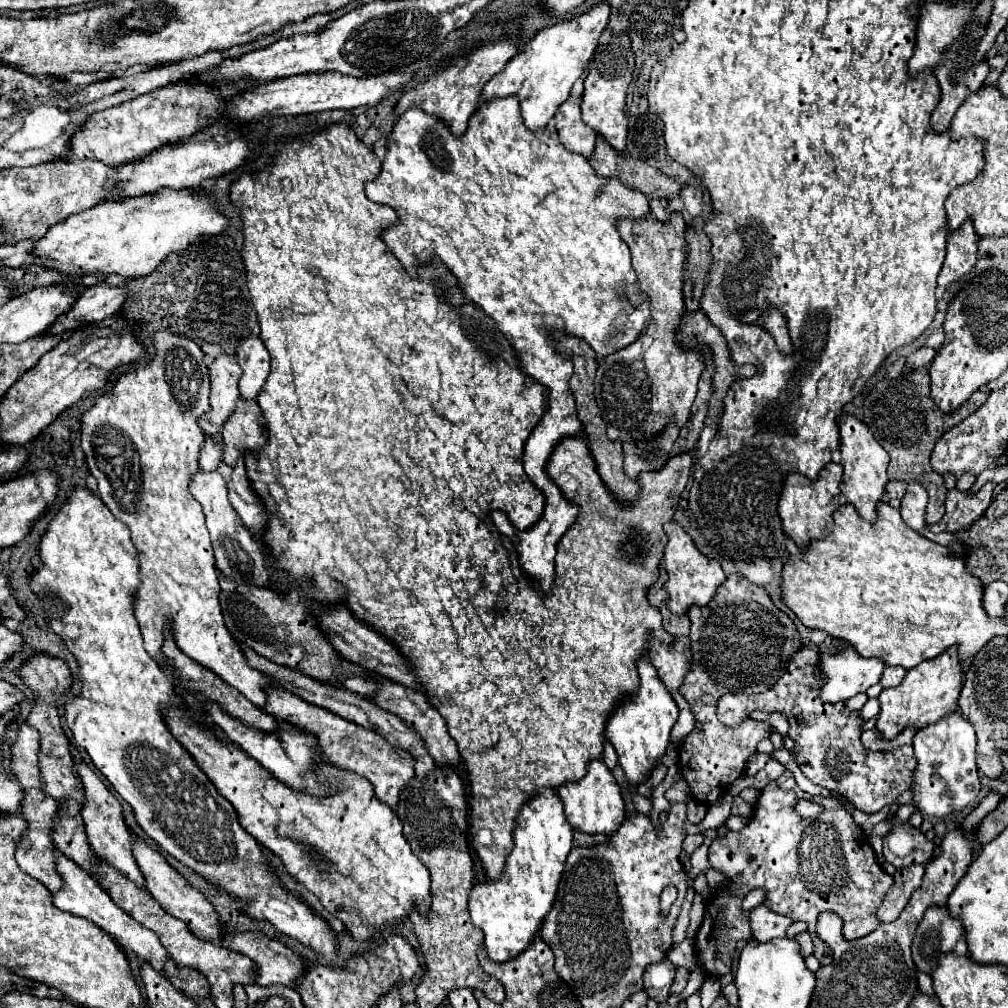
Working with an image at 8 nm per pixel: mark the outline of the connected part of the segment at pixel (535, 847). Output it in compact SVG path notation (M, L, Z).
M540 789L538 795L522 807L514 829L514 849L502 877L474 885L468 899L472 923L484 931L484 947L490 961L512 961L536 939L546 915L554 907L562 871L572 849L572 835L574 829L564 819L564 805L556 791Z

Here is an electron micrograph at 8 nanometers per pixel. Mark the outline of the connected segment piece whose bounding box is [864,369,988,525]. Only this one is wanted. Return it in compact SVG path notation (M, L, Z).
M916 369L908 375L902 375L900 379L884 379L870 387L866 399L864 399L864 423L874 433L874 437L880 441L880 445L890 455L890 467L888 467L888 479L890 481L918 481L928 491L928 507L926 507L926 521L930 525L938 523L944 515L944 503L948 489L944 485L944 479L930 469L930 449L934 449L934 441L946 431L964 421L968 415L972 415L984 401L986 393L978 391L970 401L966 401L960 409L946 415L942 413L930 397L930 379L926 369Z

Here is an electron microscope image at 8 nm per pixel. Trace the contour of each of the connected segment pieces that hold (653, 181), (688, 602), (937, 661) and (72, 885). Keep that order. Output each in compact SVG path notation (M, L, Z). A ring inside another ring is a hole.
M598 137L594 155L590 159L590 165L594 167L596 175L600 177L616 177L620 179L628 189L642 191L650 199L670 199L678 197L680 185L662 175L658 169L646 165L644 161L638 161L634 157L626 157L624 153L618 153Z
M668 523L664 527L664 535L666 535L666 545L664 545L664 565L668 571L668 581L666 581L666 607L674 613L674 615L686 615L688 609L692 605L704 607L708 605L708 601L716 595L716 589L726 581L726 575L720 567L720 563L716 559L708 559L704 557L692 543L692 539L688 537L686 531L682 531L680 525L676 523Z
M956 647L946 649L942 655L934 659L926 659L914 669L910 669L904 677L904 683L892 689L884 689L878 697L880 713L876 721L876 731L882 739L894 739L902 729L916 727L922 729L940 721L942 717L954 713L958 709L958 697L962 689L962 665L958 659Z
M58 851L58 873L62 871L62 877L64 877L64 885L62 885L62 893L56 893L52 897L54 905L66 913L72 913L72 915L78 915L78 917L84 917L88 921L92 921L94 925L98 925L102 931L110 933L116 943L124 949L130 949L134 951L140 959L144 959L146 963L150 963L156 973L164 975L164 965L166 965L166 959L170 957L168 951L160 945L156 933L152 933L150 929L146 929L144 925L140 925L138 921L134 921L128 913L124 913L114 901L112 897L106 893L106 889L102 889L102 885L98 881L94 881L84 869L80 869L72 859L68 859L66 855L62 855Z

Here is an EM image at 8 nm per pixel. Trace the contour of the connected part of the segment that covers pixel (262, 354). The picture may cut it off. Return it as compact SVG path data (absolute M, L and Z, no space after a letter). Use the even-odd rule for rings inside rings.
M248 337L238 347L238 365L242 367L242 381L240 381L240 397L242 399L256 399L260 387L264 385L270 373L270 353L260 341L260 337Z

